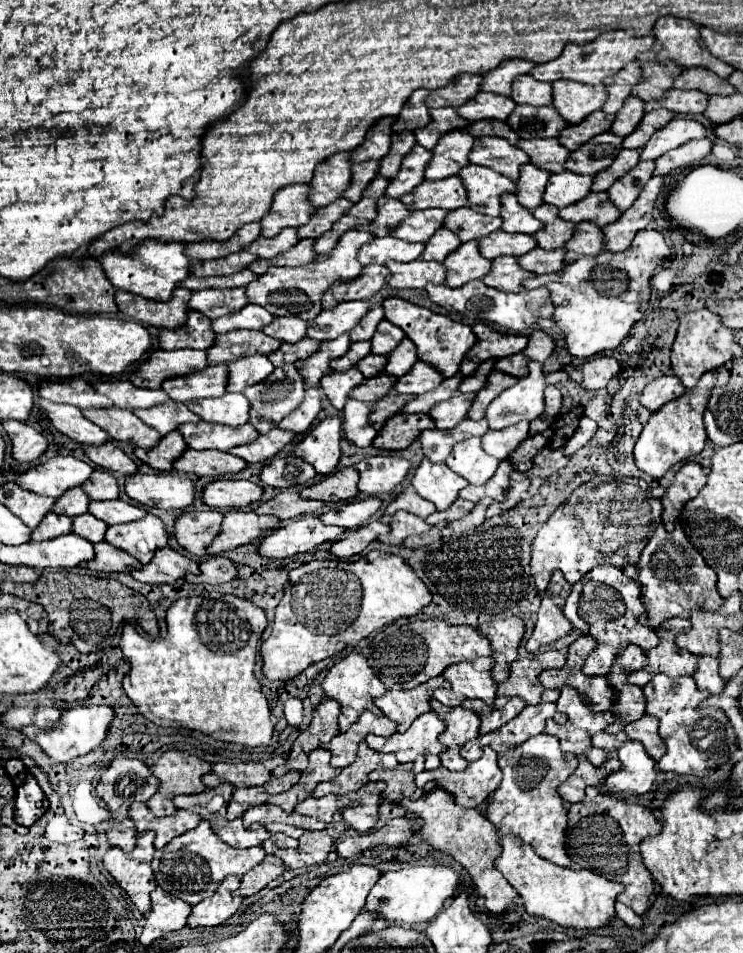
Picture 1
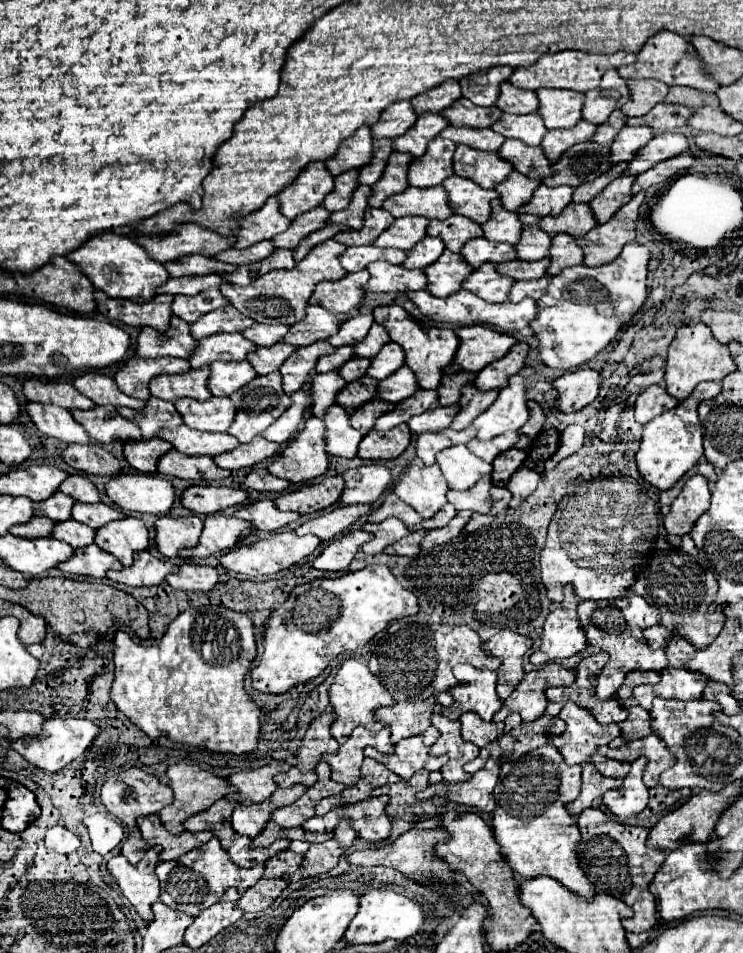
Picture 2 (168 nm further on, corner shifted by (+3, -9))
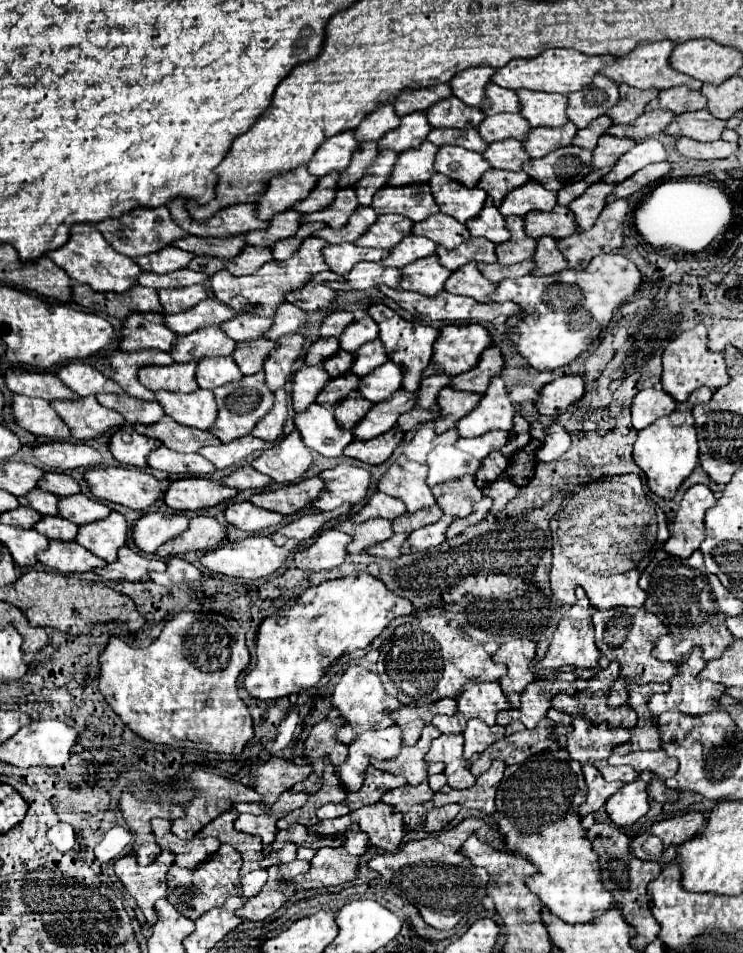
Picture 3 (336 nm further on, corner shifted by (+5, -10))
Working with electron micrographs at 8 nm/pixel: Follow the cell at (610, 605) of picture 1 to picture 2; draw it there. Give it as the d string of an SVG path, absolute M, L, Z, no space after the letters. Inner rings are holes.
M627 592L625 596L609 600L609 602L607 600L583 600L577 606L577 616L581 622L581 630L587 636L587 642L591 646L597 646L599 650L609 652L609 664L597 676L595 694L601 700L607 700L617 692L617 688L621 686L627 672L631 672L631 670L661 672L667 666L665 650L649 648L647 640L643 638L643 628L653 626L661 620L659 610L655 606L647 604L645 598L641 598L633 592Z

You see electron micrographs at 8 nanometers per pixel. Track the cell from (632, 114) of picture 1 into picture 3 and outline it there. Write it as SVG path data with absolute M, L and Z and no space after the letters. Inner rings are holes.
M607 115L597 117L595 121L591 121L591 125L587 125L585 129L581 129L581 131L575 135L573 145L579 145L579 147L589 149L589 151L595 149L597 139L599 139L601 135L605 135L605 131L607 131L611 125L613 125L613 123L611 123L611 119L609 119Z

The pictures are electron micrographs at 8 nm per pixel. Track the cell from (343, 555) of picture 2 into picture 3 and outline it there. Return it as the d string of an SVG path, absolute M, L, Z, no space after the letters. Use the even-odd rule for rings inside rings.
M327 529L313 539L313 543L295 553L295 565L303 571L323 571L339 567L347 555L347 543L351 537L337 529Z

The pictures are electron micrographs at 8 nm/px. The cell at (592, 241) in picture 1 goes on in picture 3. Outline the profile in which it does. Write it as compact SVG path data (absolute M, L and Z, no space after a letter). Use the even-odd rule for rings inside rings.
M551 237L537 239L537 249L535 249L533 261L535 261L535 269L531 271L531 275L537 275L537 277L553 275L553 273L567 269L567 261L559 253L557 241Z

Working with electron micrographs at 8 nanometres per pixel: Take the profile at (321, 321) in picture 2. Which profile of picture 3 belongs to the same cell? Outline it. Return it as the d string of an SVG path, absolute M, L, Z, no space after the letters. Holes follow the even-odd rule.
M283 303L277 311L275 311L275 317L273 317L273 325L271 329L267 331L267 339L273 339L277 341L279 337L283 335L289 335L289 333L297 333L301 327L307 325L307 313L301 311L297 305L291 305L291 303Z

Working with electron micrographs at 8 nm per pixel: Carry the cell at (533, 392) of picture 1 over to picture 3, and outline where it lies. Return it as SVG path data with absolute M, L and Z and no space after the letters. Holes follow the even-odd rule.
M493 377L479 405L463 419L459 419L455 429L461 437L477 437L491 429L509 431L513 425L513 415L515 415L515 407L507 397L507 387L503 379Z

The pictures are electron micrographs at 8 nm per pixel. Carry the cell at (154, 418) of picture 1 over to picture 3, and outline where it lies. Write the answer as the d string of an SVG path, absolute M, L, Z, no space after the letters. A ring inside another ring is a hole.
M99 393L97 401L101 405L105 405L107 409L121 413L129 425L133 425L135 421L139 421L143 425L151 425L165 415L163 407L157 401L149 403L149 401L141 401L141 399L135 399L135 397L125 395L125 393L123 395L105 395L105 393L101 395Z

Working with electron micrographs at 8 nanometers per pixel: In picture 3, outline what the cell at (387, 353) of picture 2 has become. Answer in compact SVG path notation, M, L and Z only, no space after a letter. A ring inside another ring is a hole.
M379 339L369 341L367 345L363 345L363 349L357 349L353 353L353 357L355 357L355 365L351 365L351 373L359 375L359 377L371 373L373 369L381 367L387 361L387 353Z

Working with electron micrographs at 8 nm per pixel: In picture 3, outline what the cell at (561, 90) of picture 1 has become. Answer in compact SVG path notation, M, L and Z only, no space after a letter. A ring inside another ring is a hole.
M519 89L517 95L521 103L521 117L525 117L531 127L561 127L567 123L565 95L539 93L529 89Z

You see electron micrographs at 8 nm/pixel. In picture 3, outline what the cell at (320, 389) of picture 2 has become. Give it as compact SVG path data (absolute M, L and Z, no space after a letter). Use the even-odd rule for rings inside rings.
M303 365L299 371L293 373L293 409L305 411L311 403L315 403L319 391L329 381L329 375L323 371L323 367L309 367Z

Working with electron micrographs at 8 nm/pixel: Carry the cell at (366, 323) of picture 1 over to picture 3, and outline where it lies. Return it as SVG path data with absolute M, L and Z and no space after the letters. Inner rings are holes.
M333 311L323 319L321 335L323 337L339 337L349 323L353 323L353 313L349 313L349 311Z

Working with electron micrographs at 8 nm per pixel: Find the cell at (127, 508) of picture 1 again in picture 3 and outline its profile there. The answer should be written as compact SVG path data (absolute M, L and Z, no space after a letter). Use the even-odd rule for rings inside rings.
M83 493L59 499L59 515L77 525L85 525L85 523L97 521L97 519L103 519L109 513L111 513L111 509L105 503L93 501Z

